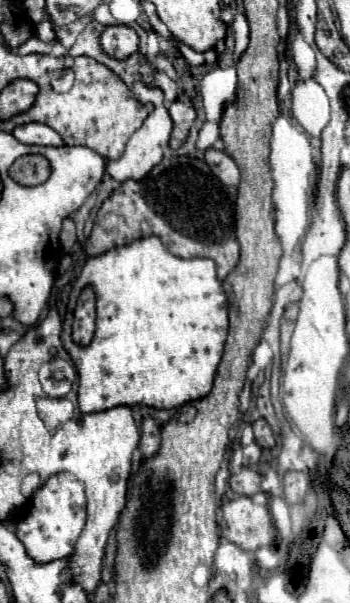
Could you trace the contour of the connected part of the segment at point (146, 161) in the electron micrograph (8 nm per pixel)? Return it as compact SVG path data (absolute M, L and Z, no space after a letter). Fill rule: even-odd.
M135 84L133 88L133 96L137 98L137 102L149 102L155 108L149 112L149 116L145 118L143 126L131 136L131 140L127 142L127 148L123 152L123 156L119 160L111 160L107 162L107 174L111 174L115 180L125 182L125 180L141 180L147 176L147 172L161 162L165 148L169 146L169 136L171 136L171 128L173 122L169 120L169 112L163 106L163 92L159 88L149 88L145 84Z

